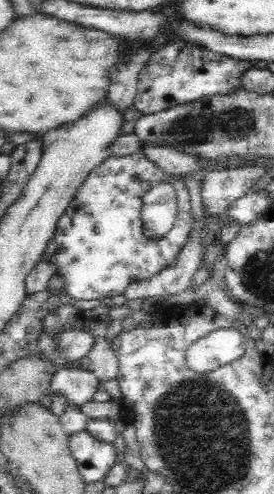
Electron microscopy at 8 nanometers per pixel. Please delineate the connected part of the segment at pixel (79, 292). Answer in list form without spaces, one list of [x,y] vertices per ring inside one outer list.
[[[141,150],[133,152],[129,156],[109,156],[87,174],[83,184],[75,192],[71,204],[61,214],[61,218],[55,226],[53,238],[56,246],[54,261],[57,263],[58,275],[69,296],[75,300],[99,299],[101,301],[105,297],[124,294],[133,282],[149,280],[149,278],[157,276],[158,272],[174,265],[178,252],[189,240],[194,222],[184,182],[177,179],[171,180],[178,197],[178,211],[173,222],[173,228],[169,233],[165,236],[148,236],[144,233],[143,221],[141,220],[144,194],[155,184],[168,180],[167,173],[163,172],[158,164],[149,160]]]

